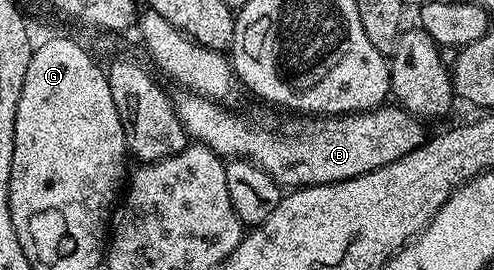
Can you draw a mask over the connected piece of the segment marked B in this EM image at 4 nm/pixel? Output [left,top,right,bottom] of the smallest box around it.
[176,94,424,190]

